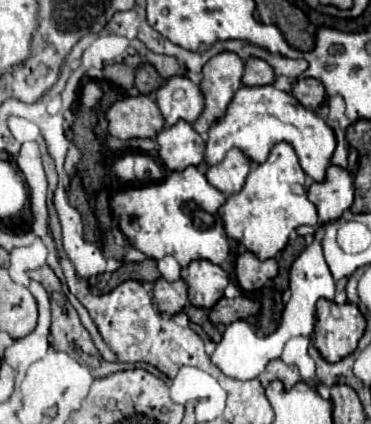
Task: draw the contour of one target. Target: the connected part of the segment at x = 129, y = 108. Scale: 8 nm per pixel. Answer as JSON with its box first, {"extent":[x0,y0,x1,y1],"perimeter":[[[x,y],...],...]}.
{"extent":[107,96,165,140],"perimeter":[[[127,96],[107,110],[107,130],[119,140],[153,138],[165,124],[151,96]]]}

